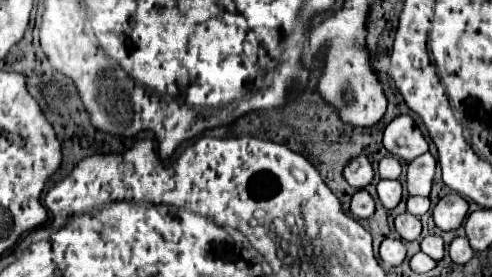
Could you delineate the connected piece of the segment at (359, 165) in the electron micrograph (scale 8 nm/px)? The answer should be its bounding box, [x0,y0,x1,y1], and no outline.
[344,155,374,189]

